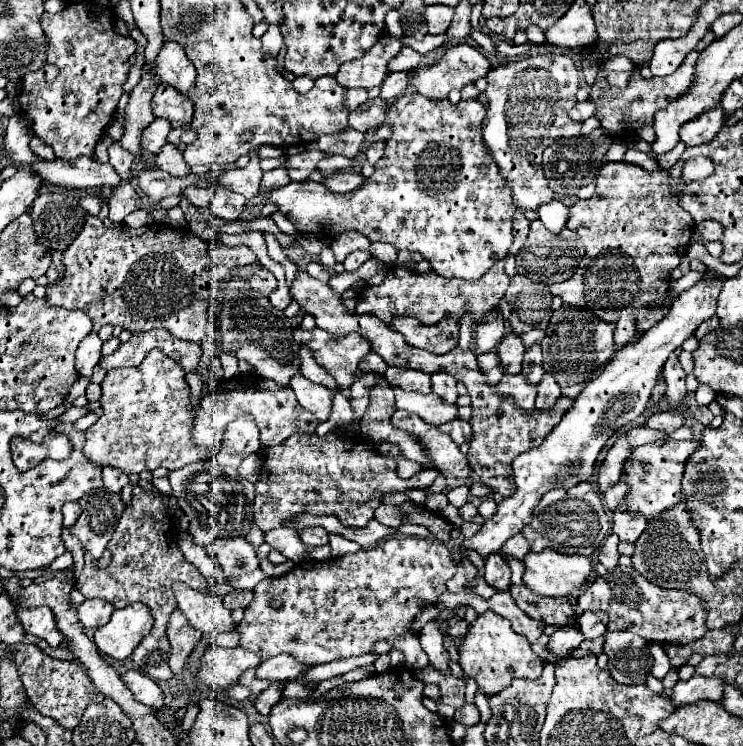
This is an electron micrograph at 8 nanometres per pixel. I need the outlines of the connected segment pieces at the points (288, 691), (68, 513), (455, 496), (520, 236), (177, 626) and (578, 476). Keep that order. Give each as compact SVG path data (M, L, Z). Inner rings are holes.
M288 682L284 692L282 692L284 698L306 698L310 696L310 690L304 686L304 684L298 684L298 682Z
M66 502L64 508L62 508L62 514L64 514L64 528L70 528L74 526L74 522L78 520L82 508L78 502Z
M466 486L454 488L454 490L448 492L448 502L456 508L462 508L468 502L468 494L470 494L470 488L466 488Z
M516 210L514 214L514 220L512 220L512 230L514 230L514 242L510 246L510 254L516 254L520 250L520 246L526 242L526 236L528 236L528 228L530 228L530 222L524 218L524 212L522 210Z
M174 610L174 614L170 616L168 638L170 638L170 644L174 646L172 656L170 656L170 668L172 668L174 674L180 674L180 672L186 670L192 650L202 640L202 632L194 630L186 622L186 618L184 618L184 614L180 610Z
M722 280L712 282L712 286L706 282L698 282L690 290L682 292L670 306L670 312L664 316L664 320L652 326L638 342L626 344L620 350L616 350L614 358L610 358L604 370L584 386L584 390L574 400L572 408L562 416L560 424L546 436L542 446L520 454L512 462L516 494L504 498L498 504L494 518L488 520L480 532L476 532L472 538L456 542L456 546L452 548L452 558L456 564L468 558L466 552L462 550L476 552L482 558L488 558L490 554L500 554L502 544L514 534L518 534L522 526L532 522L532 510L548 490L572 488L592 478L594 464L598 460L600 450L606 446L608 438L626 422L638 420L648 408L652 388L656 386L658 372L664 366L666 358L678 346L682 346L682 342L690 338L704 320L716 314L716 298L720 294L720 288Z

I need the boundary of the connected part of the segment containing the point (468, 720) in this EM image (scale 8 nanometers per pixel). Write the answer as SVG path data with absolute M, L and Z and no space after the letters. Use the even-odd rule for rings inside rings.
M464 704L462 708L458 708L454 712L454 720L464 724L464 726L474 726L474 724L478 724L480 716L478 716L478 710L474 704Z

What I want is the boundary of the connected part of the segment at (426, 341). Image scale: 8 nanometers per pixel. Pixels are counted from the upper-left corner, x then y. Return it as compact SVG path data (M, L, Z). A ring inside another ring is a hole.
M402 316L402 318L394 318L388 326L400 332L410 346L424 348L434 354L446 354L458 346L460 328L458 322L454 322L452 318L446 318L434 326L426 326L416 318Z

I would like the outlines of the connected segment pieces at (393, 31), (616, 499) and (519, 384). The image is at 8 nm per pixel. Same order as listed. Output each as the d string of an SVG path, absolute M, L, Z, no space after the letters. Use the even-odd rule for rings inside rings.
M392 10L392 12L386 16L386 30L388 30L390 36L394 36L394 38L398 38L398 40L404 36L402 26L400 26L400 14L398 14L398 10Z
M620 478L618 484L614 484L606 494L604 494L604 500L608 504L610 510L614 510L622 500L624 500L624 492L626 492L626 478Z
M504 374L504 378L500 380L500 384L494 386L494 390L514 396L514 400L516 400L516 404L520 408L534 410L536 386L530 384L526 376L522 376L522 374Z

